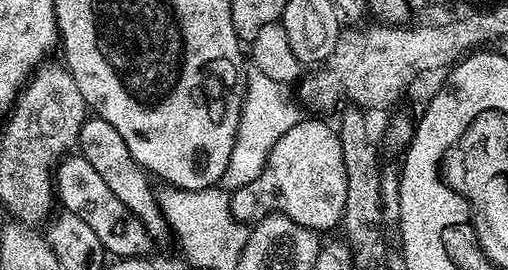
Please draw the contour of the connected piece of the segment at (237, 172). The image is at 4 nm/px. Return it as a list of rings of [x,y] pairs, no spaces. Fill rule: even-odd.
[[[252,69],[249,72],[244,108],[241,109],[240,115],[238,111],[238,122],[234,127],[236,132],[234,149],[231,150],[230,161],[227,162],[227,171],[222,180],[231,190],[252,183],[263,171],[273,145],[302,119],[301,108],[293,96],[293,100],[288,96],[289,88],[285,84],[272,81],[261,71]]]

